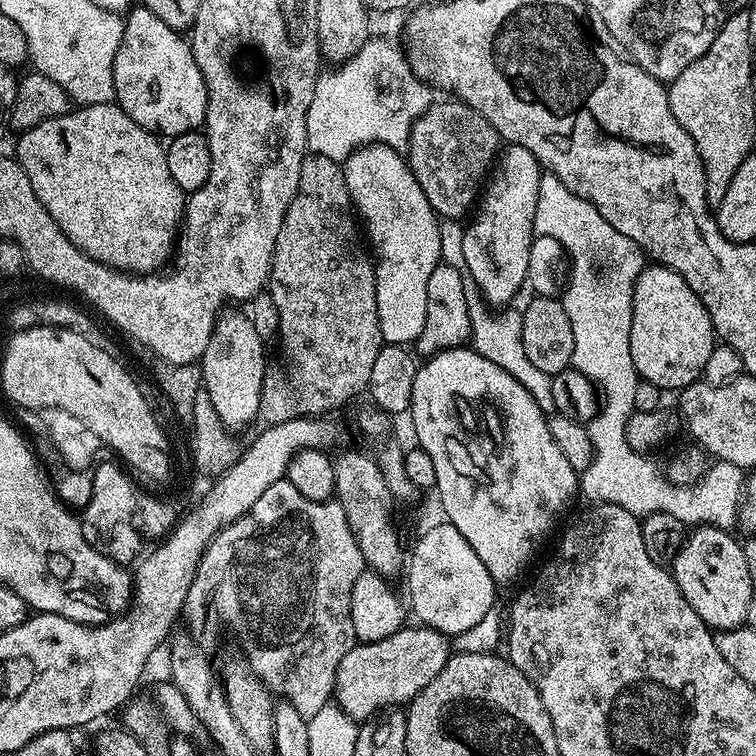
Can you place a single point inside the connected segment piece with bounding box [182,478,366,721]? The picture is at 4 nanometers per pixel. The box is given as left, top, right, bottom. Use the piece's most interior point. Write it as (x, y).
(281, 576)

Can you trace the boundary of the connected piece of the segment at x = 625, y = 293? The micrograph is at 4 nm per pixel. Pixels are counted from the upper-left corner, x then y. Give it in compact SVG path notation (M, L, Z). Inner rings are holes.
M544 174L540 177L538 186L538 206L534 218L536 236L556 238L568 255L568 282L562 289L562 299L566 315L570 318L570 326L574 330L574 358L572 368L582 373L587 380L592 381L592 387L598 393L596 415L587 421L586 427L590 434L592 461L586 470L579 473L578 488L588 499L588 502L598 504L613 504L622 506L622 510L630 510L637 518L643 518L655 512L671 514L685 526L711 526L732 530L737 527L740 515L740 501L744 494L746 483L745 469L730 462L716 460L709 467L697 484L689 486L671 484L663 471L643 452L630 448L626 440L626 424L636 411L634 406L634 389L638 386L640 377L636 374L634 358L630 358L630 322L632 321L632 299L634 286L641 270L646 267L646 257L640 247L626 234L618 234L602 214L590 202L574 194L558 177Z

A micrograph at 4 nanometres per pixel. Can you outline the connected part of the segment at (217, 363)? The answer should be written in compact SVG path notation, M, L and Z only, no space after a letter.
M225 311L217 320L210 346L206 346L199 361L203 376L203 391L208 393L218 418L229 430L244 428L260 415L260 395L264 389L264 378L270 371L268 360L264 357L265 337L252 325L243 311Z

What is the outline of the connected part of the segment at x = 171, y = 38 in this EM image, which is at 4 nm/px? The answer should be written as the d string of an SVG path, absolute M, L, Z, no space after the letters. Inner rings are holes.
M136 6L127 13L122 42L118 46L118 54L114 54L115 103L134 122L138 122L138 126L164 138L197 131L203 125L206 114L208 91L204 85L202 70L198 70L191 43L180 36L183 35L177 29L166 26L166 22L158 18L158 14L154 14L149 8Z

